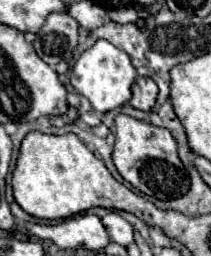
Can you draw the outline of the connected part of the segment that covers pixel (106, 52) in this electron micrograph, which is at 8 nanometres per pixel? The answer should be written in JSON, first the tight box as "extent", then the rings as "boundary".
{"extent":[70,40,138,114],"boundary":[[[98,40],[92,48],[84,50],[70,72],[70,84],[76,88],[78,94],[82,94],[84,98],[90,100],[92,108],[98,114],[106,114],[114,108],[124,106],[132,96],[130,86],[134,84],[136,78],[138,78],[138,74],[136,74],[134,66],[130,64],[128,54],[118,50],[116,46],[112,46],[106,40]]]}

